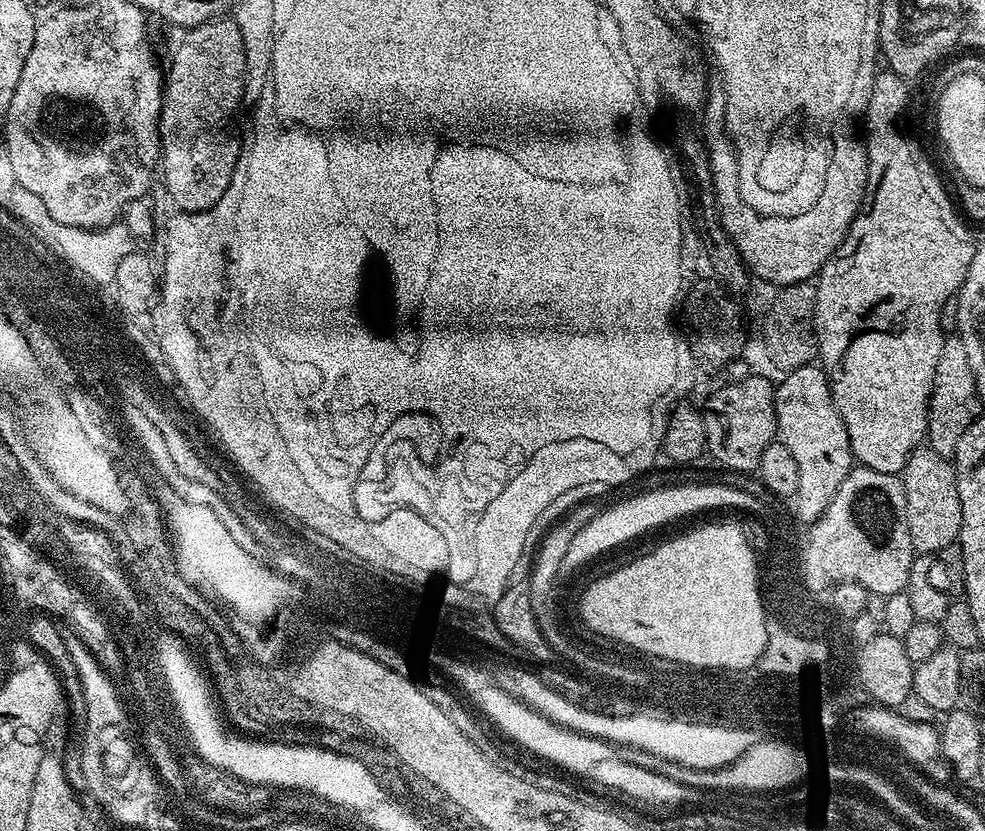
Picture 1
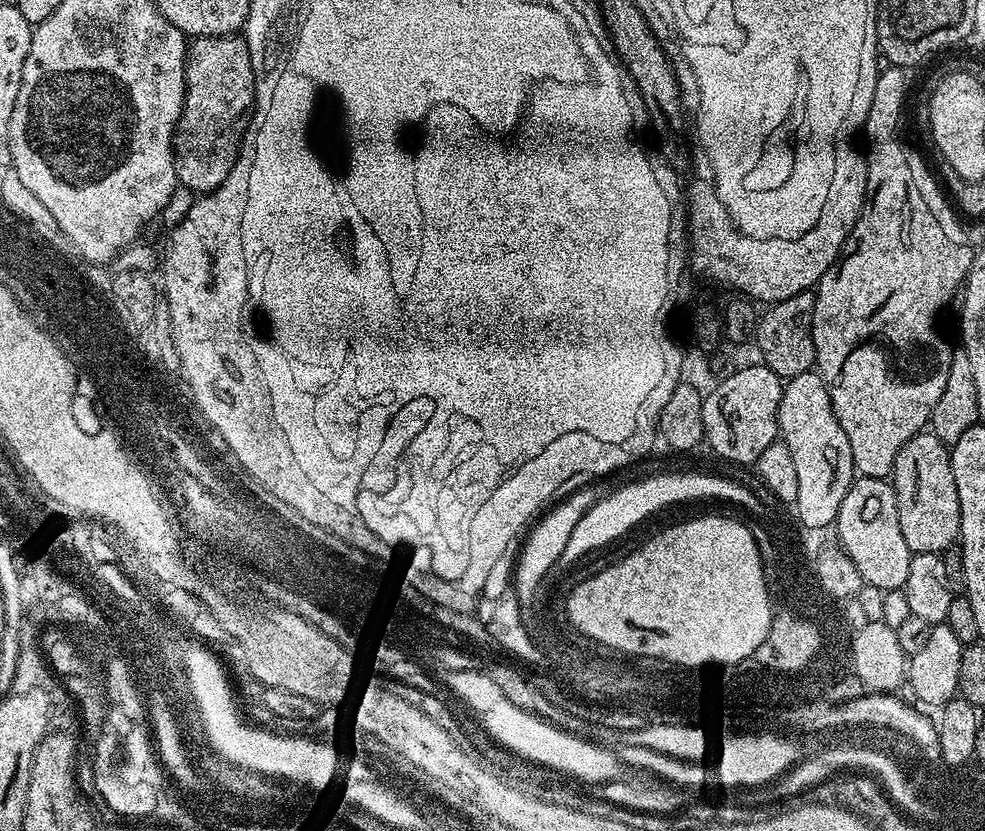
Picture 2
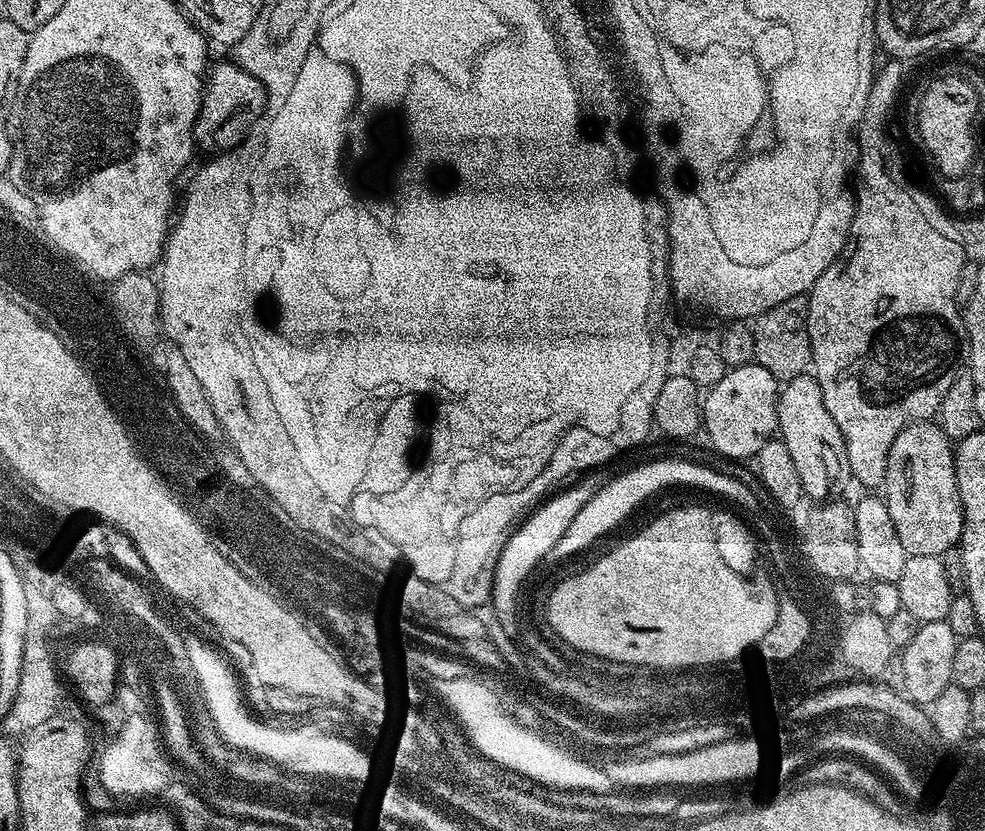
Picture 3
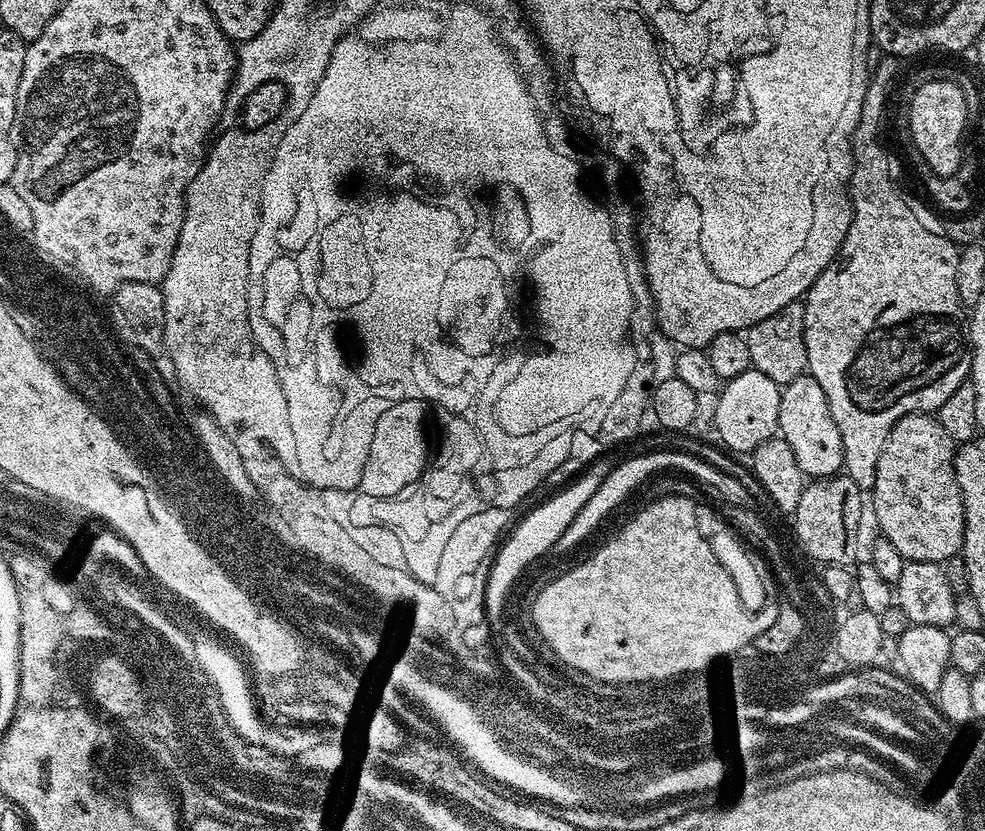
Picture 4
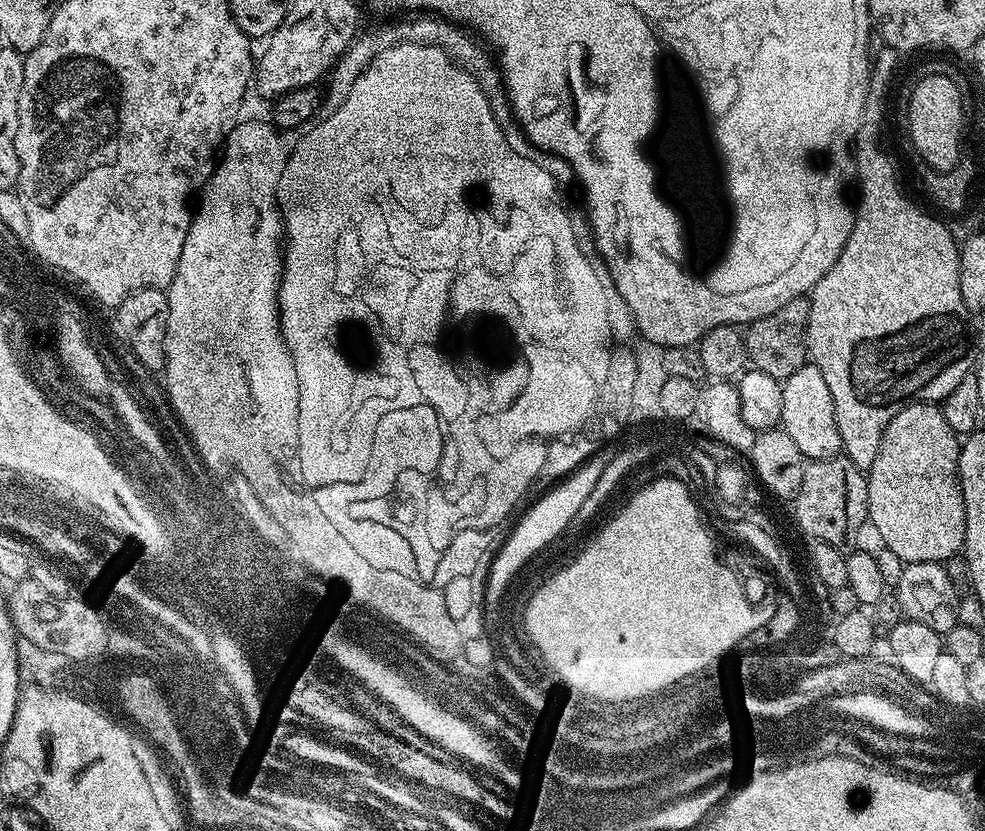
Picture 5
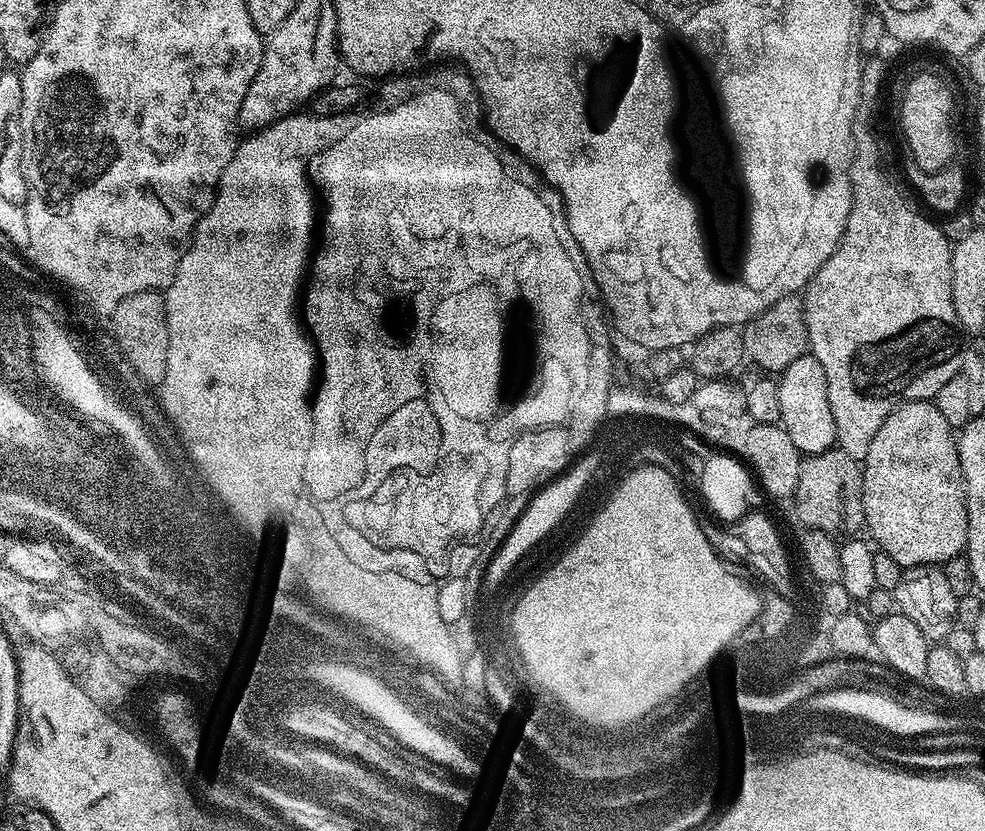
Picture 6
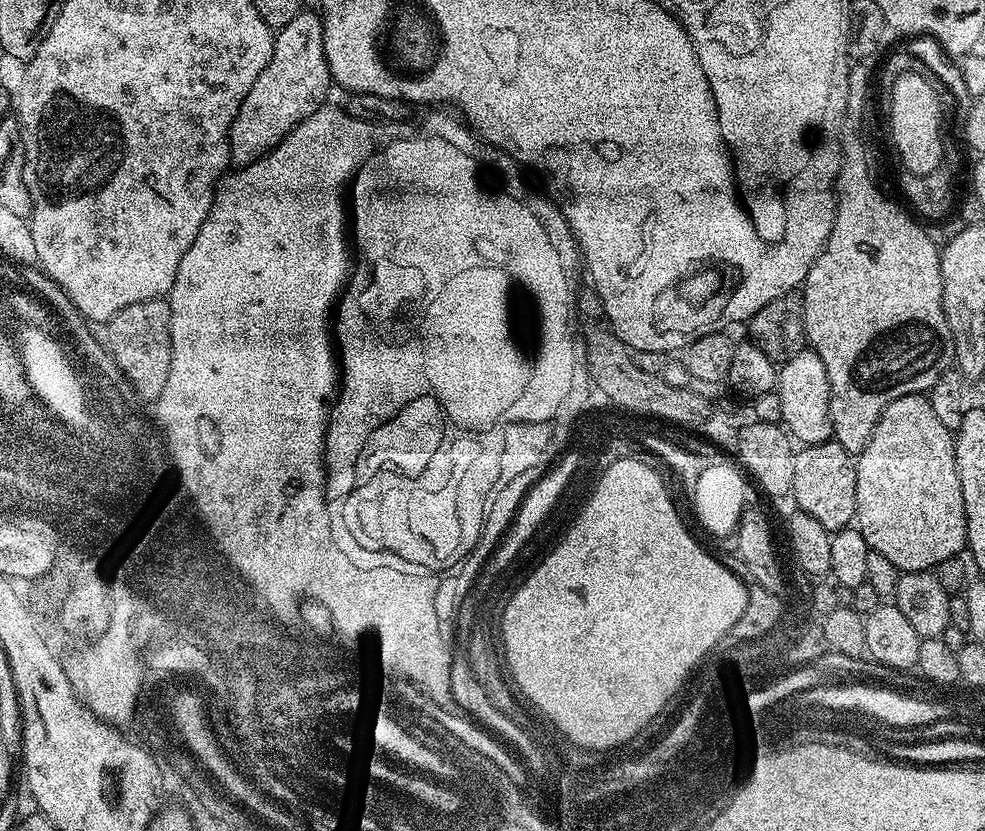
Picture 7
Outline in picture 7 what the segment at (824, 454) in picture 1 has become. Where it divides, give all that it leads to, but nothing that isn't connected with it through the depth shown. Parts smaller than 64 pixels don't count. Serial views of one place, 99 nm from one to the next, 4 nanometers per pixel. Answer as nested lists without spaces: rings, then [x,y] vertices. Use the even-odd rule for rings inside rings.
[[[805,350],[779,365],[774,391],[782,398],[782,424],[793,441],[801,445],[825,444],[833,439],[830,418],[830,382],[817,352]]]

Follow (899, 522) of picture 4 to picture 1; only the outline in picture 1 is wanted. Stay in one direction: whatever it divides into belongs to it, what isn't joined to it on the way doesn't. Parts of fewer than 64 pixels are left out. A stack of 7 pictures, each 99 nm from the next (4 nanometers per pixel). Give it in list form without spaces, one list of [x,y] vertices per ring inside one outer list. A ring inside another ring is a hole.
[[[921,446],[908,455],[902,473],[906,494],[906,526],[910,530],[913,553],[934,554],[957,543],[962,526],[962,502],[958,502],[956,469],[949,457]]]

